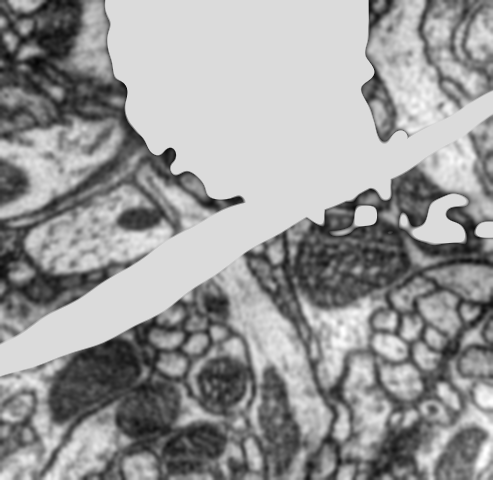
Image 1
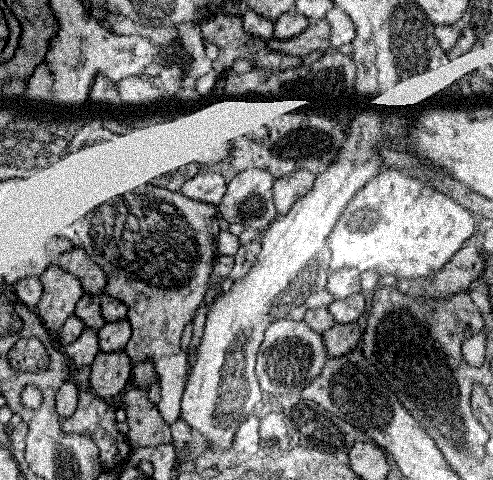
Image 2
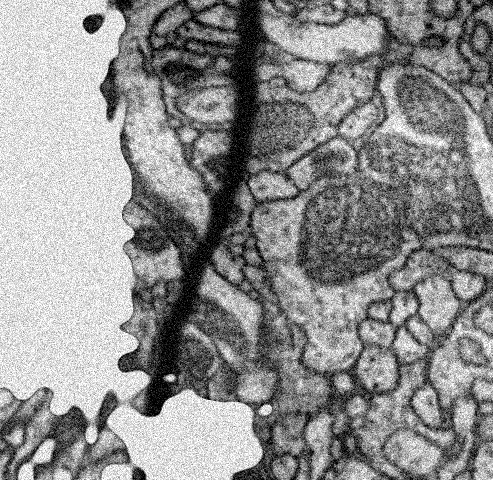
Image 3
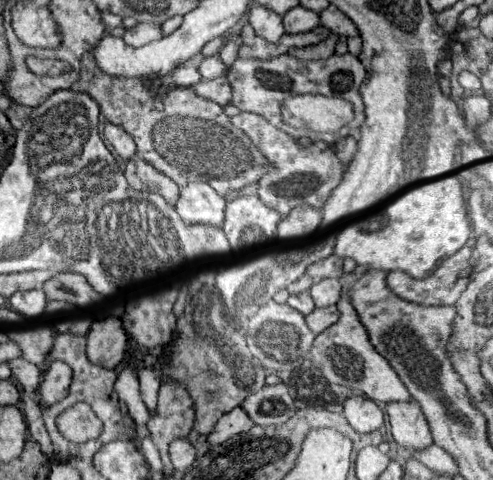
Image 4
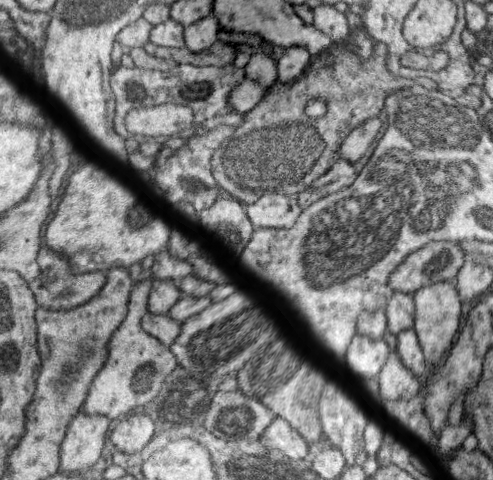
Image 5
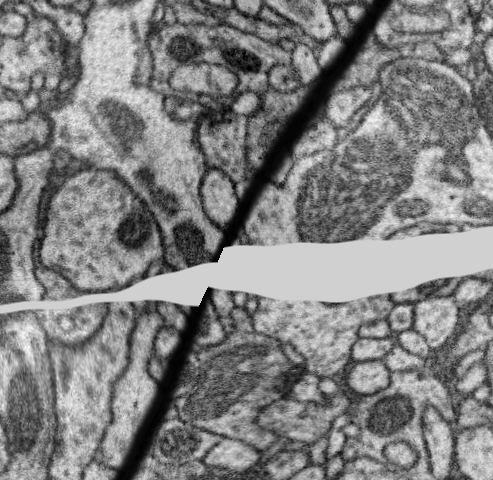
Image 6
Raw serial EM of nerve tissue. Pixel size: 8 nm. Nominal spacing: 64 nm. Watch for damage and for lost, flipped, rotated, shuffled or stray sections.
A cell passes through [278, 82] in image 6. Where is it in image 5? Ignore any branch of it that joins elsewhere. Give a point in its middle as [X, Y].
[246, 96]

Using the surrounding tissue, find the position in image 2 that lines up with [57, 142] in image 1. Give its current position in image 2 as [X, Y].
[449, 120]

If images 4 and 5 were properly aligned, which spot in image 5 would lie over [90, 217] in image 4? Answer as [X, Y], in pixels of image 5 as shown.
[414, 195]

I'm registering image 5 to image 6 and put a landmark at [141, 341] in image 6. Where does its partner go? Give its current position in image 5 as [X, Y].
[134, 301]

